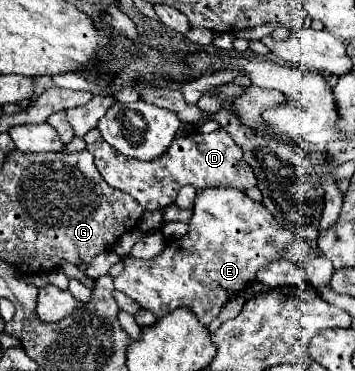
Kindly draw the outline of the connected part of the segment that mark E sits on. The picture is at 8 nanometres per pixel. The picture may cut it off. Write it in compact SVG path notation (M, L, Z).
M238 189L198 191L188 227L184 237L168 239L166 249L150 261L124 257L124 269L114 277L114 287L134 299L142 309L152 311L156 319L178 307L188 307L208 327L224 305L256 281L256 273L262 267L280 261L286 245L294 241L292 231L284 229L262 203L252 201Z

